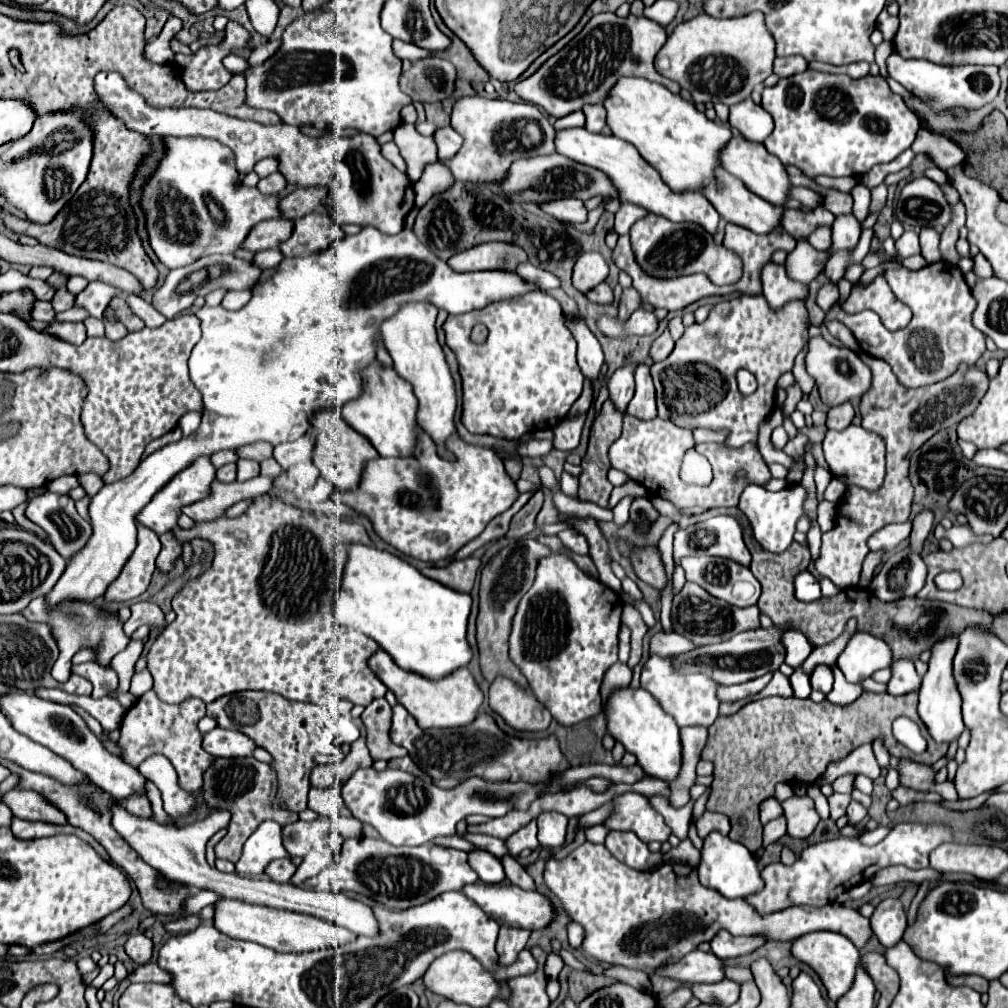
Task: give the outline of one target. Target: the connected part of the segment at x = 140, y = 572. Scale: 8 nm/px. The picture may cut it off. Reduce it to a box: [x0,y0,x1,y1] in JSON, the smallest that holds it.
[104,526,162,602]

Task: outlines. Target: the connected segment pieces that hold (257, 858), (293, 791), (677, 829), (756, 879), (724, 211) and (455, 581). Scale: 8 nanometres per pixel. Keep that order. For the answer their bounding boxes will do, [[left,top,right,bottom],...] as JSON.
[[236,820,288,876],[206,690,334,812],[650,796,696,838],[698,832,764,898],[704,170,782,234],[422,556,480,592]]

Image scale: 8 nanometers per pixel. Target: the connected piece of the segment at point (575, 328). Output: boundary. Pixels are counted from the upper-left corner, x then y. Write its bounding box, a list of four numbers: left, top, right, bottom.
[568,320,604,380]

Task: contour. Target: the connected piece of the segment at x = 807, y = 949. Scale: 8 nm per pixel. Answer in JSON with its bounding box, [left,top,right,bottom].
[792,932,860,1002]

